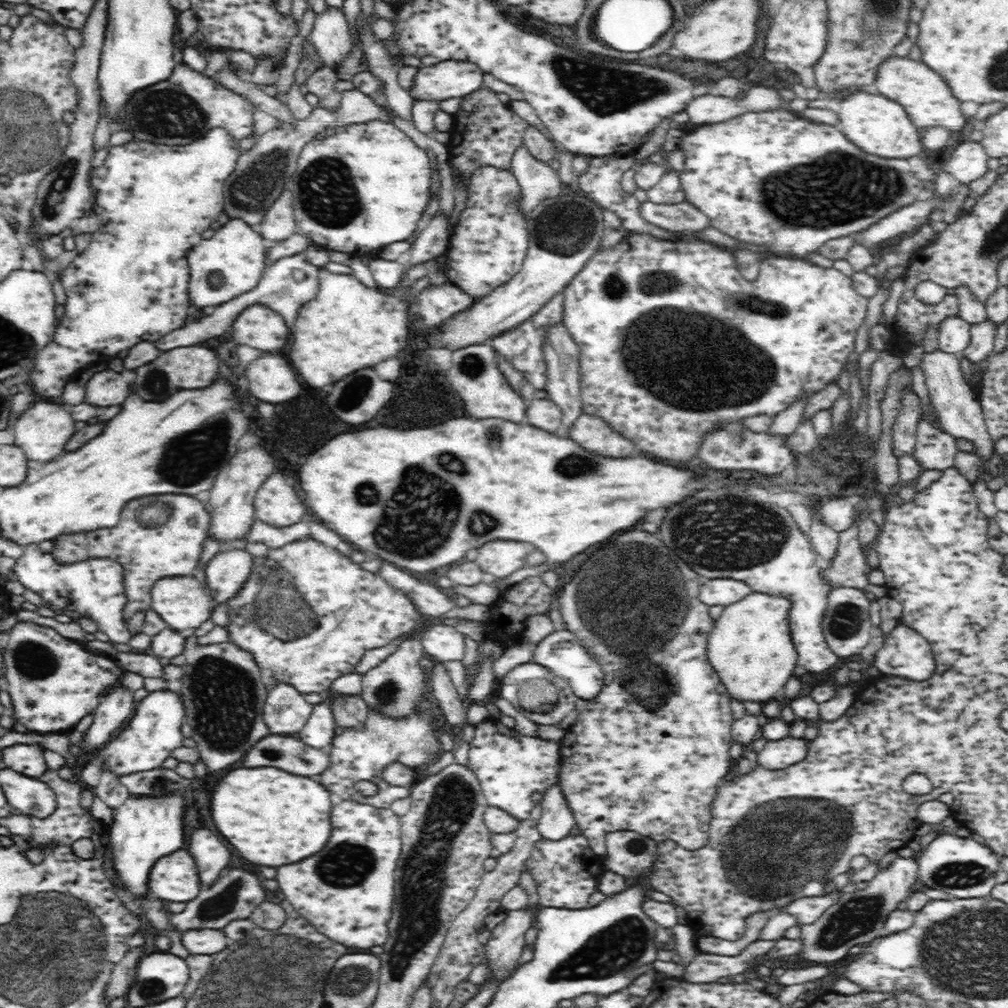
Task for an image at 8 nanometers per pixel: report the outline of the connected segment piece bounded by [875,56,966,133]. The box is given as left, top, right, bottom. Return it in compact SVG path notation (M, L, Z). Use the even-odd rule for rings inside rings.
M890 57L878 70L875 83L879 94L901 103L909 119L922 130L932 128L932 126L942 126L957 133L966 126L966 117L960 111L961 102L953 95L953 91L941 74L922 62L916 62L907 57Z

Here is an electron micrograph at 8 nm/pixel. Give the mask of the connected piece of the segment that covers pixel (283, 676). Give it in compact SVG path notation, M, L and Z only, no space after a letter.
M306 537L305 539L290 541L280 548L271 548L265 557L253 556L253 570L249 574L249 580L238 590L238 598L232 598L229 604L225 606L228 609L229 623L225 626L225 629L228 630L229 641L237 643L242 650L248 650L250 654L253 654L254 660L257 662L259 668L270 670L272 680L275 680L277 684L280 684L280 682L289 684L301 694L310 694L310 692L324 694L324 692L329 690L332 682L336 678L340 678L340 676L344 676L345 674L354 673L354 668L358 666L366 650L388 646L398 636L409 636L413 634L425 619L424 615L402 590L390 586L382 576L378 576L374 572L368 572L368 570L362 570L360 564L356 564L348 556L340 554L338 548L340 547L328 547L326 544L320 543L312 537Z

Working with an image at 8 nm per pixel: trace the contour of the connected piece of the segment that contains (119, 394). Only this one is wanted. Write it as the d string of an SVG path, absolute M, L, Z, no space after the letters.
M111 369L94 373L86 383L85 402L101 409L121 405L129 394L130 376Z

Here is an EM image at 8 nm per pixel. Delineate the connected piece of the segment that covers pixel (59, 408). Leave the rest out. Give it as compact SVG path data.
M44 398L31 404L18 418L11 422L14 429L15 446L20 447L31 464L39 465L54 461L64 453L65 444L70 440L70 437L76 432L75 420L67 410L67 405L61 401L56 402L48 400L44 402Z

